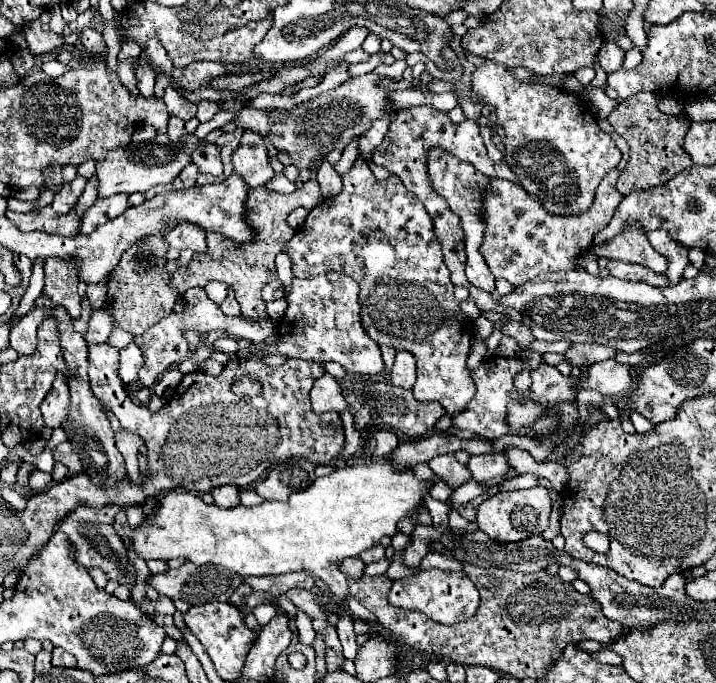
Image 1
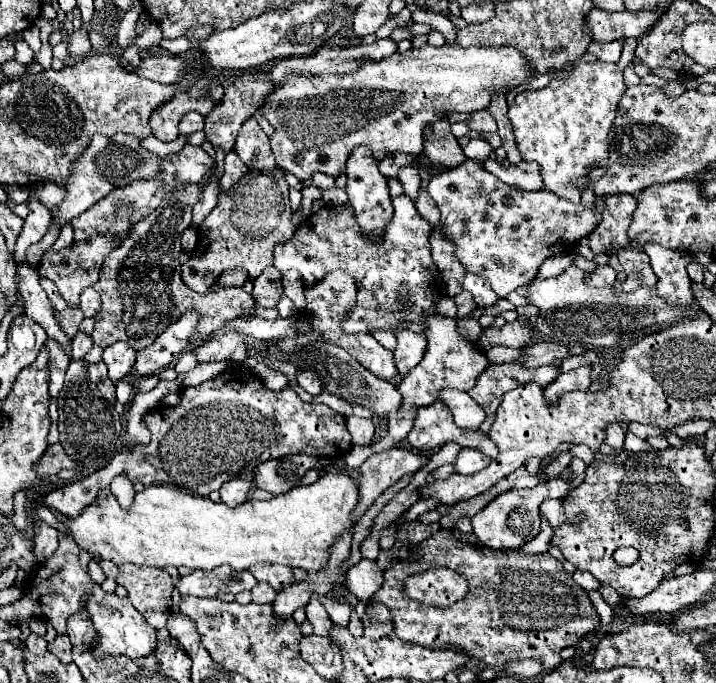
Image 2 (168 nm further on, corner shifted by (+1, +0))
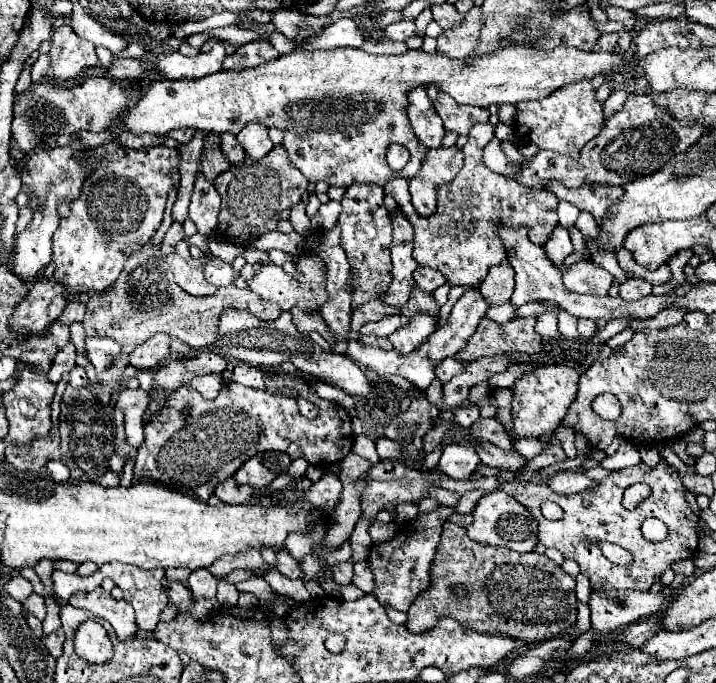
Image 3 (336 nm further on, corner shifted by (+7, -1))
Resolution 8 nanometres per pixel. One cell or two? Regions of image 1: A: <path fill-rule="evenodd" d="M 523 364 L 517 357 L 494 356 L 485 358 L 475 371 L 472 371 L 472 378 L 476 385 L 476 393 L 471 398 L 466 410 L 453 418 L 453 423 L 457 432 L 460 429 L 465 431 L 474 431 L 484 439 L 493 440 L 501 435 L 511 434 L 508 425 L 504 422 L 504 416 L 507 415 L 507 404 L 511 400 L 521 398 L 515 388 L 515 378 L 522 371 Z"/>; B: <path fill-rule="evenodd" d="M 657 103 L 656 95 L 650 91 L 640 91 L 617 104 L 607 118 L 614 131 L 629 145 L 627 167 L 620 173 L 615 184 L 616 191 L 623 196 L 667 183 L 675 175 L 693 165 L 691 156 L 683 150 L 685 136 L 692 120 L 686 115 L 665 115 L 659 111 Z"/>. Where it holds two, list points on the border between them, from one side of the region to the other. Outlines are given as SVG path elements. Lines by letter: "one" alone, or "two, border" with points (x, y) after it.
A: one
B: one

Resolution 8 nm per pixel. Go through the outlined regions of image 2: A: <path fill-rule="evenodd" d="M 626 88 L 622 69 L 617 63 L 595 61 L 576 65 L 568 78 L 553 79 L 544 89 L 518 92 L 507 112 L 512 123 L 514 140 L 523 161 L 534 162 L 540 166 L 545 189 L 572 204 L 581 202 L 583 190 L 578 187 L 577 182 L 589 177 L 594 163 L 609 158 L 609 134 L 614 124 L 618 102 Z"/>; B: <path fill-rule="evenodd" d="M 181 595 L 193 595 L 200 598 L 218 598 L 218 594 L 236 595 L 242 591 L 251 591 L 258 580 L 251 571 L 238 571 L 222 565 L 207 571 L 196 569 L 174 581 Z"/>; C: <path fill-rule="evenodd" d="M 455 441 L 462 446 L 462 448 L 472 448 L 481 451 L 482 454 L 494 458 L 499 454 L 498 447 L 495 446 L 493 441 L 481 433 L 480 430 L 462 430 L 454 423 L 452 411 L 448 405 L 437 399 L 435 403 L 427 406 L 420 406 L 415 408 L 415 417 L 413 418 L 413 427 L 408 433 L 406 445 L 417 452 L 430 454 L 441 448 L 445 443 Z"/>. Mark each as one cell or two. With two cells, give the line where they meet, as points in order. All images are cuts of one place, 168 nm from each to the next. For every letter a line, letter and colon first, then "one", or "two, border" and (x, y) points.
A: one
B: one
C: one

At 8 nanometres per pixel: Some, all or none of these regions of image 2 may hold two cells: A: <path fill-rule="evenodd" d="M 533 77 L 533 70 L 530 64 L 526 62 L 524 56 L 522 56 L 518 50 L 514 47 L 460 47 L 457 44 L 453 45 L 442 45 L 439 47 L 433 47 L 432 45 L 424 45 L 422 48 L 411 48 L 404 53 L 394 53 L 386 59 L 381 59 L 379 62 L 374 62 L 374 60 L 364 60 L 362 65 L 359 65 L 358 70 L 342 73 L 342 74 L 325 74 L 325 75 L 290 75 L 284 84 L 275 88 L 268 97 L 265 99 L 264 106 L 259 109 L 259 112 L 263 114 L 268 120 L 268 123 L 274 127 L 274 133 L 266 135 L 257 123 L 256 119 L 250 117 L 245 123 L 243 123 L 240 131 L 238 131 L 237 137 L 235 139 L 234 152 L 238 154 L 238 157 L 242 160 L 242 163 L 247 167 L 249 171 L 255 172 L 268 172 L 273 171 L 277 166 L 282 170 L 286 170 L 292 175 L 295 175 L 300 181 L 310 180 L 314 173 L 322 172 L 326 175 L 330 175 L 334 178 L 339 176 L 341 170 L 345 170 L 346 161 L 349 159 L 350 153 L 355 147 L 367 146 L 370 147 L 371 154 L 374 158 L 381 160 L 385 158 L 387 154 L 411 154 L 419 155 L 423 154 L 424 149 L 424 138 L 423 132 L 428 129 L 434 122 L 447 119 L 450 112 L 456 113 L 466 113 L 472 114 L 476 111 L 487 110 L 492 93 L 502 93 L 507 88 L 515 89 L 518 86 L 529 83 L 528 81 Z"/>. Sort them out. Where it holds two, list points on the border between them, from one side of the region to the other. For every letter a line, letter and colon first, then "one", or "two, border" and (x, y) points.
A: two, border (269, 137), (271, 153), (277, 165)

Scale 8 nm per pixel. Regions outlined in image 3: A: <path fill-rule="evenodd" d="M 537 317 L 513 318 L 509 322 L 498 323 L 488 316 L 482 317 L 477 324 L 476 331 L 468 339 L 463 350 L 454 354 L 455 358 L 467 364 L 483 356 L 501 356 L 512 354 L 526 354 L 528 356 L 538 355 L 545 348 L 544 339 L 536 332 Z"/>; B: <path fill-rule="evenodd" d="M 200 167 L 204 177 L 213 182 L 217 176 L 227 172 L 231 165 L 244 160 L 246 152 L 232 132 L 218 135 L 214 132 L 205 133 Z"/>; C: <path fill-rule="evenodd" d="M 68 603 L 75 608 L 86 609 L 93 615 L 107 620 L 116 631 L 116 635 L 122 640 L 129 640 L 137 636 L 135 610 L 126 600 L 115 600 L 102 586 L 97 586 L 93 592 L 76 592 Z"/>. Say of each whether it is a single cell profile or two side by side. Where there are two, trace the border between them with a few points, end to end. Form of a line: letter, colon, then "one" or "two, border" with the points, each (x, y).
A: one
B: two, border (220, 135), (220, 151), (227, 158), (230, 165)
C: one

